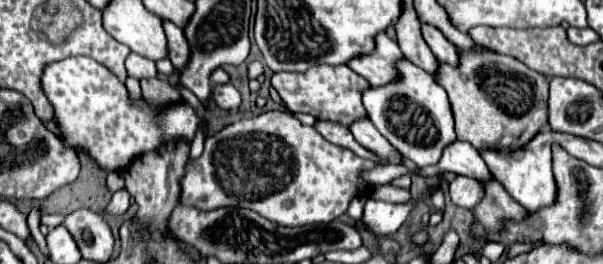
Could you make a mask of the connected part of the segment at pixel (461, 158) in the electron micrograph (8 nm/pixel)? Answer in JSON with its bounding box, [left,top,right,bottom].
[419,142,493,182]

